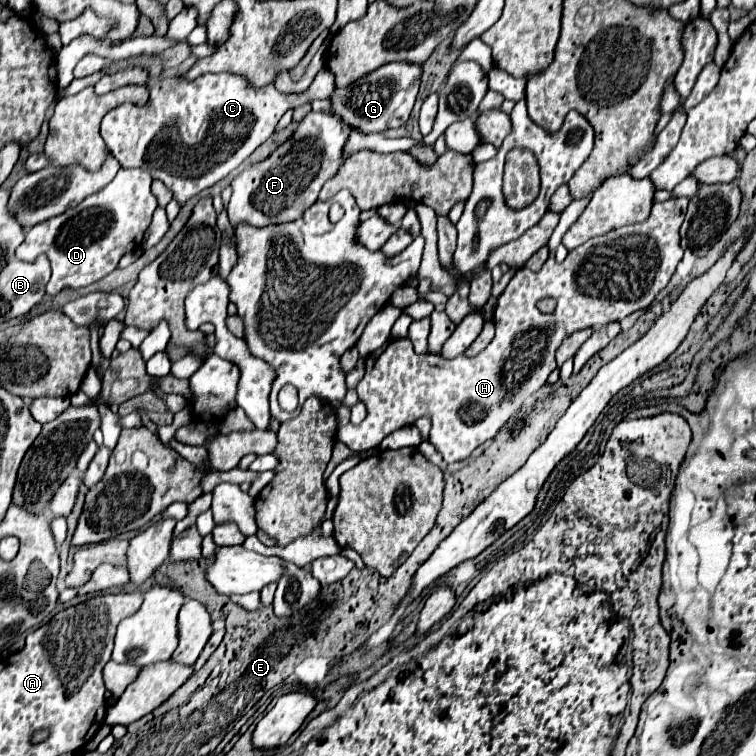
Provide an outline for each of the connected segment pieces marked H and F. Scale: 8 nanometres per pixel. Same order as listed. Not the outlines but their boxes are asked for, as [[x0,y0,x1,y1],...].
[[337,197,689,463],[227,111,349,227]]

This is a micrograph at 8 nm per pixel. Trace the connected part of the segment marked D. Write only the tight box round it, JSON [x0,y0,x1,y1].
[15,169,157,295]

